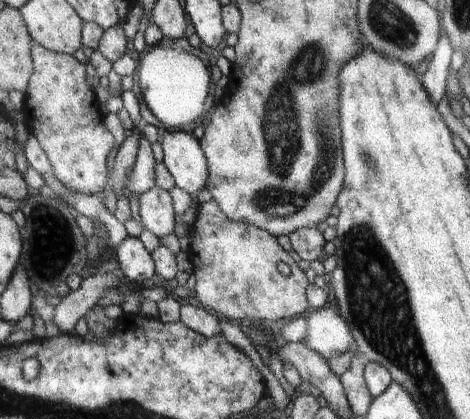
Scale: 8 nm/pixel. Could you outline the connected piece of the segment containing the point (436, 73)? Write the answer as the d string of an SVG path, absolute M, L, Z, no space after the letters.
M441 24L439 41L432 53L432 61L429 63L428 71L420 76L423 87L436 106L438 101L447 94L446 78L448 78L448 70L450 70L452 52L453 48L448 35L444 32Z

